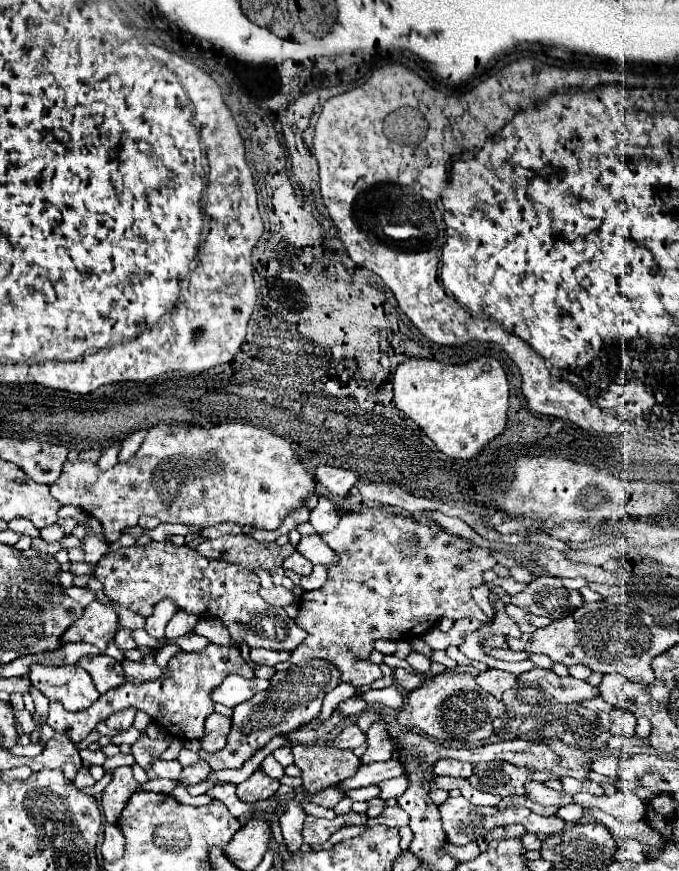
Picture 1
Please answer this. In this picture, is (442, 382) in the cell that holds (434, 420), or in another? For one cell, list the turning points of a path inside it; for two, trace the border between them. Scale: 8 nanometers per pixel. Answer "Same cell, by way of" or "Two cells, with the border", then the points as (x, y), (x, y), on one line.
Same cell, by way of (439, 401)

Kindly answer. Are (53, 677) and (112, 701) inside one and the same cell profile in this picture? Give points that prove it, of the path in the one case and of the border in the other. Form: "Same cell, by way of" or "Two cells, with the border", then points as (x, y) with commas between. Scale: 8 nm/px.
Two cells, with the border (50, 701), (60, 702), (69, 712), (80, 712), (84, 709), (89, 709), (99, 699), (100, 695)

